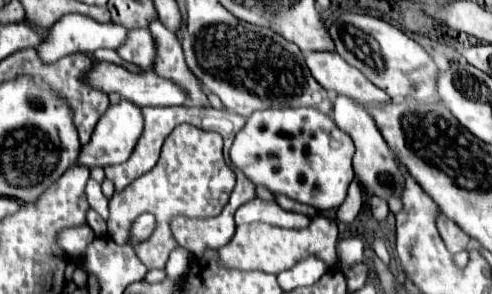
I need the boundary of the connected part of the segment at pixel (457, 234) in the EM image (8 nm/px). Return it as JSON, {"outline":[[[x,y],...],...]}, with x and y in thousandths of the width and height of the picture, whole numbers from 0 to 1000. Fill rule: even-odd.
{"outline":[[[904,731],[892,738],[888,772],[892,772],[892,793],[896,793],[896,806],[917,861],[933,861],[933,854],[945,854],[953,840],[953,820],[957,820],[953,799],[929,759],[909,745]]]}

